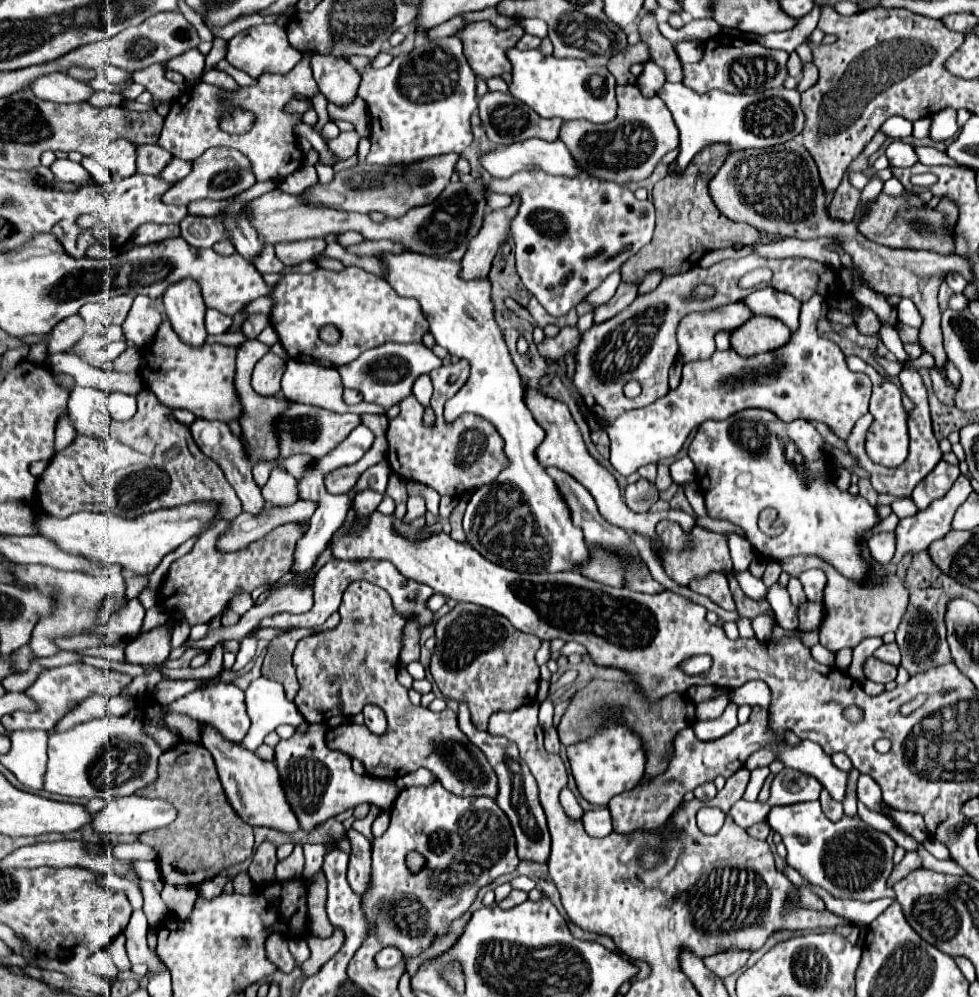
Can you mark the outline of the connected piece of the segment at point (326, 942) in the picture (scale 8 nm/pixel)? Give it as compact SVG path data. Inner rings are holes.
M336 927L332 937L328 937L328 939L310 937L308 945L310 945L310 959L302 963L302 973L310 977L310 975L318 973L318 969L340 951L340 945L344 945L344 933Z

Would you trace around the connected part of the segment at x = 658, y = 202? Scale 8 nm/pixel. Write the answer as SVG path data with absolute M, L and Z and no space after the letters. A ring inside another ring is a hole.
M716 143L716 147L704 147L692 163L680 171L680 175L670 173L662 181L656 183L652 197L654 197L654 207L656 207L656 229L652 241L642 247L636 255L632 255L624 265L622 265L622 279L624 281L642 281L644 275L650 269L662 269L664 275L674 275L688 271L698 263L702 253L708 253L712 249L722 249L722 247L732 247L734 243L760 243L762 241L762 231L758 231L752 225L736 223L728 219L726 215L720 213L720 209L714 205L708 183L712 175L724 165L724 159L734 149L728 147L726 143Z

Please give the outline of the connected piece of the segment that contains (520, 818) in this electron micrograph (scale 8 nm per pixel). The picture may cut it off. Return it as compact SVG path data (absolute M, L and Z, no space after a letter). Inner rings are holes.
M460 703L458 725L464 731L464 735L486 755L488 763L496 771L496 777L498 777L498 799L496 801L498 801L500 809L508 815L508 819L512 823L512 829L514 829L514 835L516 835L518 857L528 859L528 861L536 861L536 863L548 863L550 833L548 833L548 827L546 827L546 817L544 817L542 805L538 801L538 787L536 787L536 781L534 781L532 773L528 771L528 767L518 757L516 745L512 745L504 737L492 737L486 731L474 729L474 725L470 721L468 707L464 703Z

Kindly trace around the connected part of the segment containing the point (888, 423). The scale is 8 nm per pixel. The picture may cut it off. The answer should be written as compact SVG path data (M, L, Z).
M848 357L848 368L853 372L866 373L872 381L872 417L874 417L874 423L872 427L868 429L868 435L866 435L865 449L870 455L870 459L874 463L880 463L880 465L886 465L886 467L898 467L900 463L904 463L906 455L908 455L908 427L906 427L906 411L902 407L902 401L900 401L900 395L902 391L882 379L876 369L868 363L864 363L860 357Z

